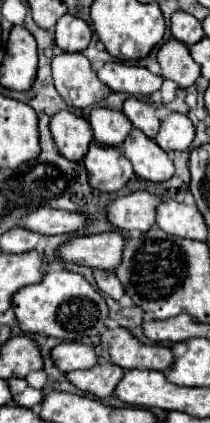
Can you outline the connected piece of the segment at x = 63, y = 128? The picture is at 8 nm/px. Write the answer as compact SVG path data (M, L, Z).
M59 110L51 118L51 134L59 152L67 160L75 160L75 162L83 160L93 140L91 124L83 116L77 116L69 110Z

